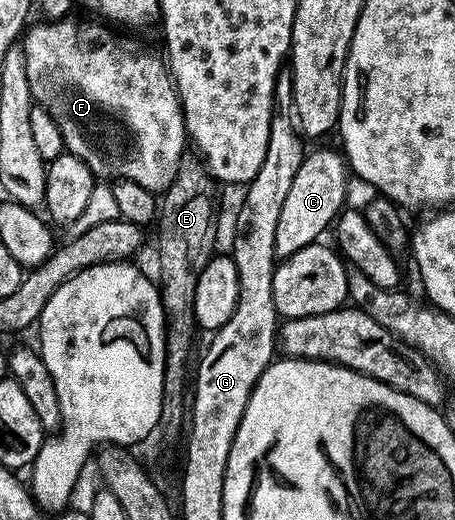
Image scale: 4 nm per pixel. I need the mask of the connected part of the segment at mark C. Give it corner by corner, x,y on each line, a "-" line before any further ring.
318,148
302,161
296,178
288,189
288,198
284,198
284,207
280,209
280,219
276,222
276,257
285,258
304,250
304,246
321,241
322,231
329,229
343,211
346,200
346,176
348,165
341,151
330,148

